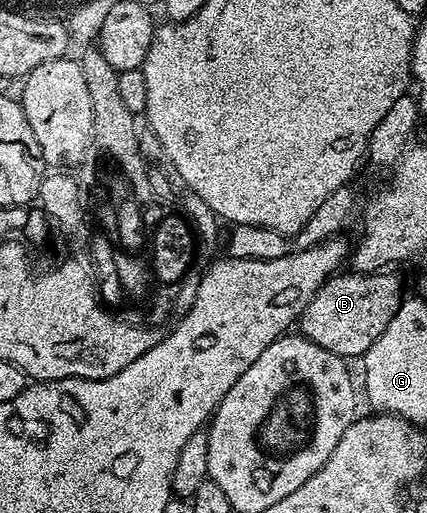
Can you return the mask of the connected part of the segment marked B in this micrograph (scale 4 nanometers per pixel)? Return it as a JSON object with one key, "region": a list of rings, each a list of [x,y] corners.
{"region":[[[350,272],[351,274],[336,273],[327,279],[327,283],[309,300],[305,312],[301,315],[297,323],[298,333],[308,338],[313,344],[321,344],[325,352],[333,352],[338,358],[344,360],[362,359],[369,348],[389,328],[389,320],[399,311],[399,306],[405,301],[402,292],[403,286],[399,283],[399,278],[391,272]]]}

